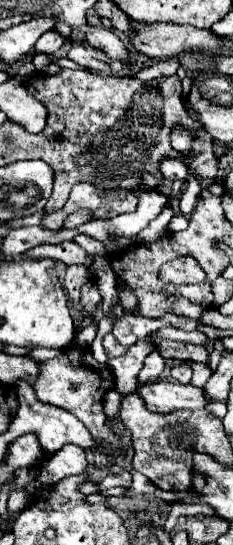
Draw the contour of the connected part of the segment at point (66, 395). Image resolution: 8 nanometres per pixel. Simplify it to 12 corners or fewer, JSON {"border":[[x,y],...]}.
{"border":[[78,346],[42,362],[36,396],[74,414],[102,444],[86,452],[112,464],[122,438],[108,422],[110,370]]}

